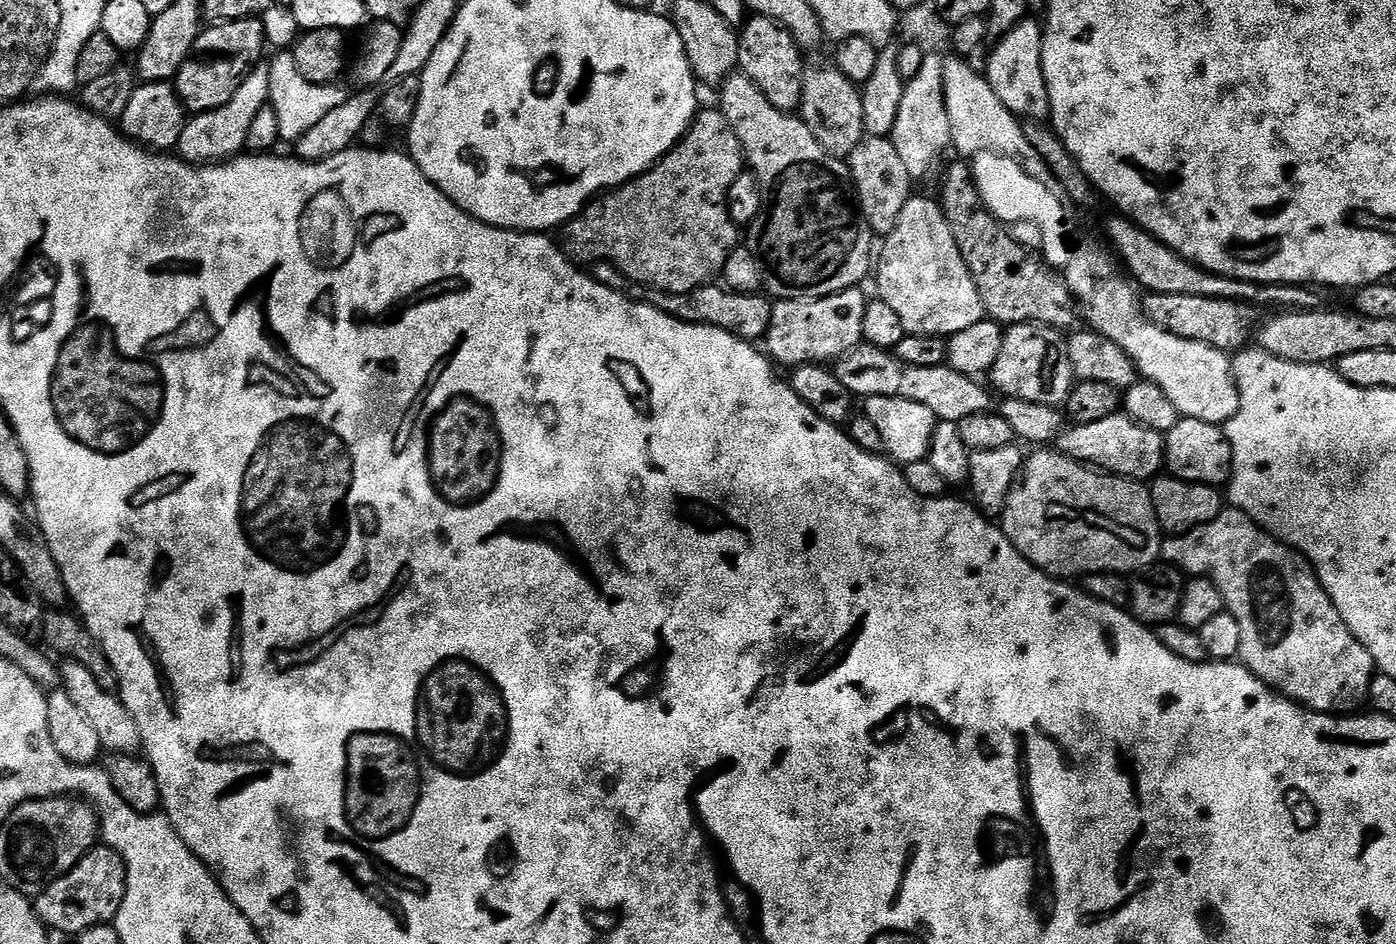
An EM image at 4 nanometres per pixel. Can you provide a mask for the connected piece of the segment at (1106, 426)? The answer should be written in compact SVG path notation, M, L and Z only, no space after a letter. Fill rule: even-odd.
M1123 414L1102 418L1098 422L1065 427L1056 437L1054 448L1060 455L1077 460L1082 465L1091 466L1105 474L1131 478L1137 482L1148 482L1159 477L1165 467L1163 435L1136 424Z

